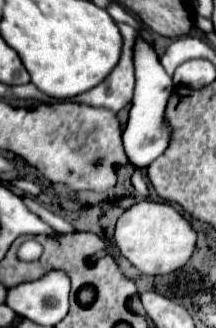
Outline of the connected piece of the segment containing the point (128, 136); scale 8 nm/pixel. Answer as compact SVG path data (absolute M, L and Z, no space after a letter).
M142 38L138 40L138 46L134 50L134 66L136 66L136 90L134 90L128 126L124 130L122 140L124 140L124 150L126 150L128 160L134 166L148 168L148 164L154 162L170 144L172 128L166 120L166 104L174 90L174 84L172 84L172 78L162 68L154 48L146 44Z

